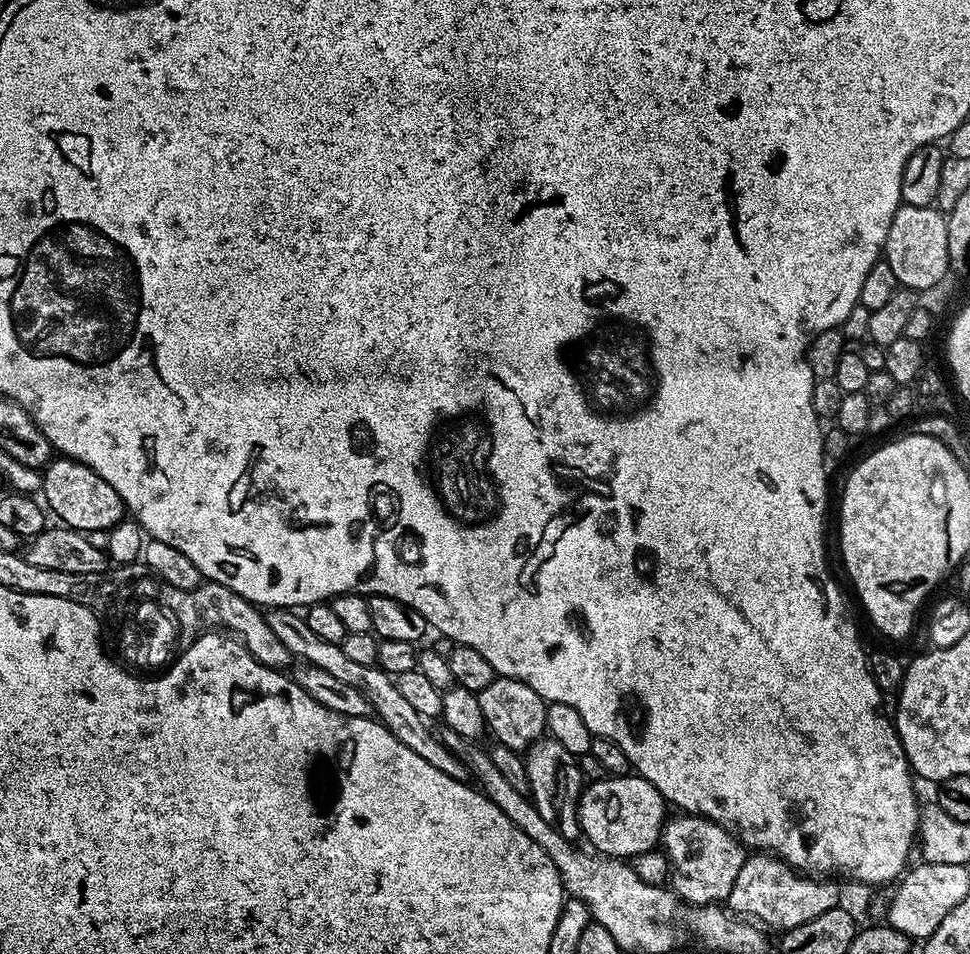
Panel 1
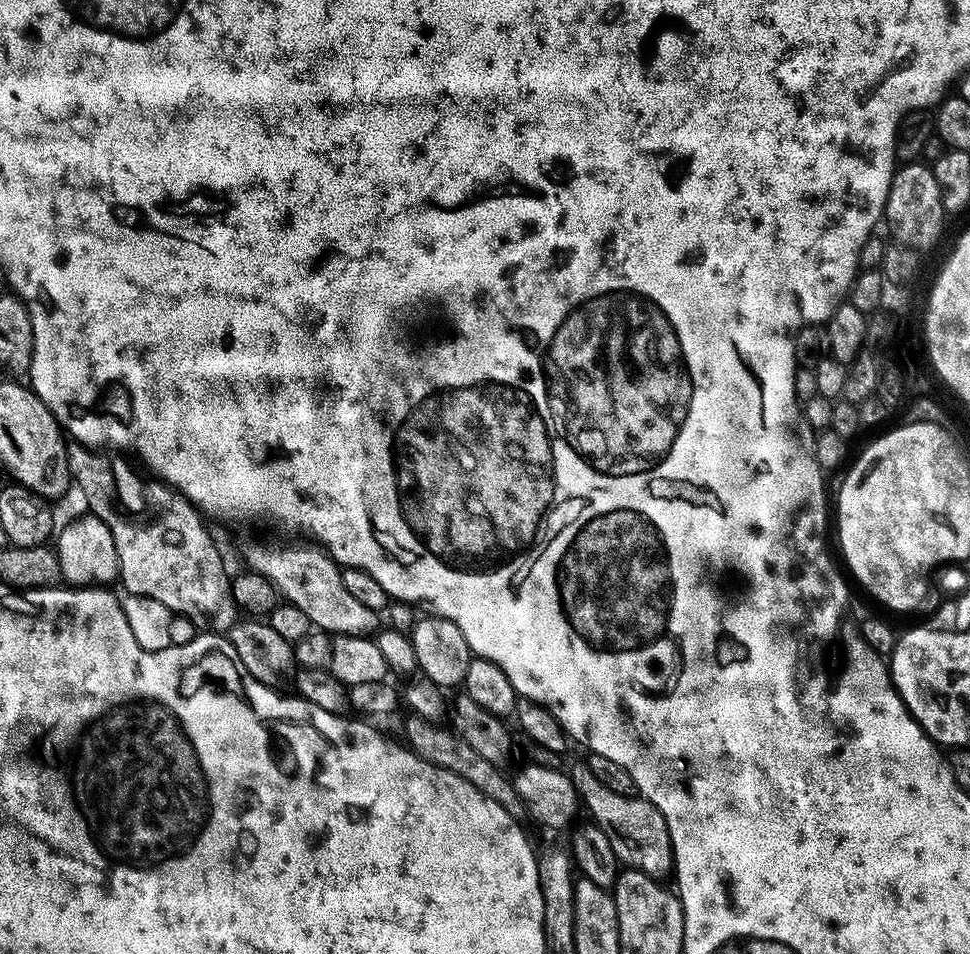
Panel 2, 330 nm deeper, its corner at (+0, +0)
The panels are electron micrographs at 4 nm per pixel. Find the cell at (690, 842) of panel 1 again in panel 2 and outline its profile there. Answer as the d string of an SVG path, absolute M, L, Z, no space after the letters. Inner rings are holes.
M580 762L570 768L572 785L576 788L576 795L588 807L591 823L606 834L610 846L614 850L617 861L628 868L637 868L648 876L664 878L674 868L672 859L672 838L664 821L664 815L648 800L633 794L623 796L614 794L614 790L606 790L598 778L588 769L587 763Z

